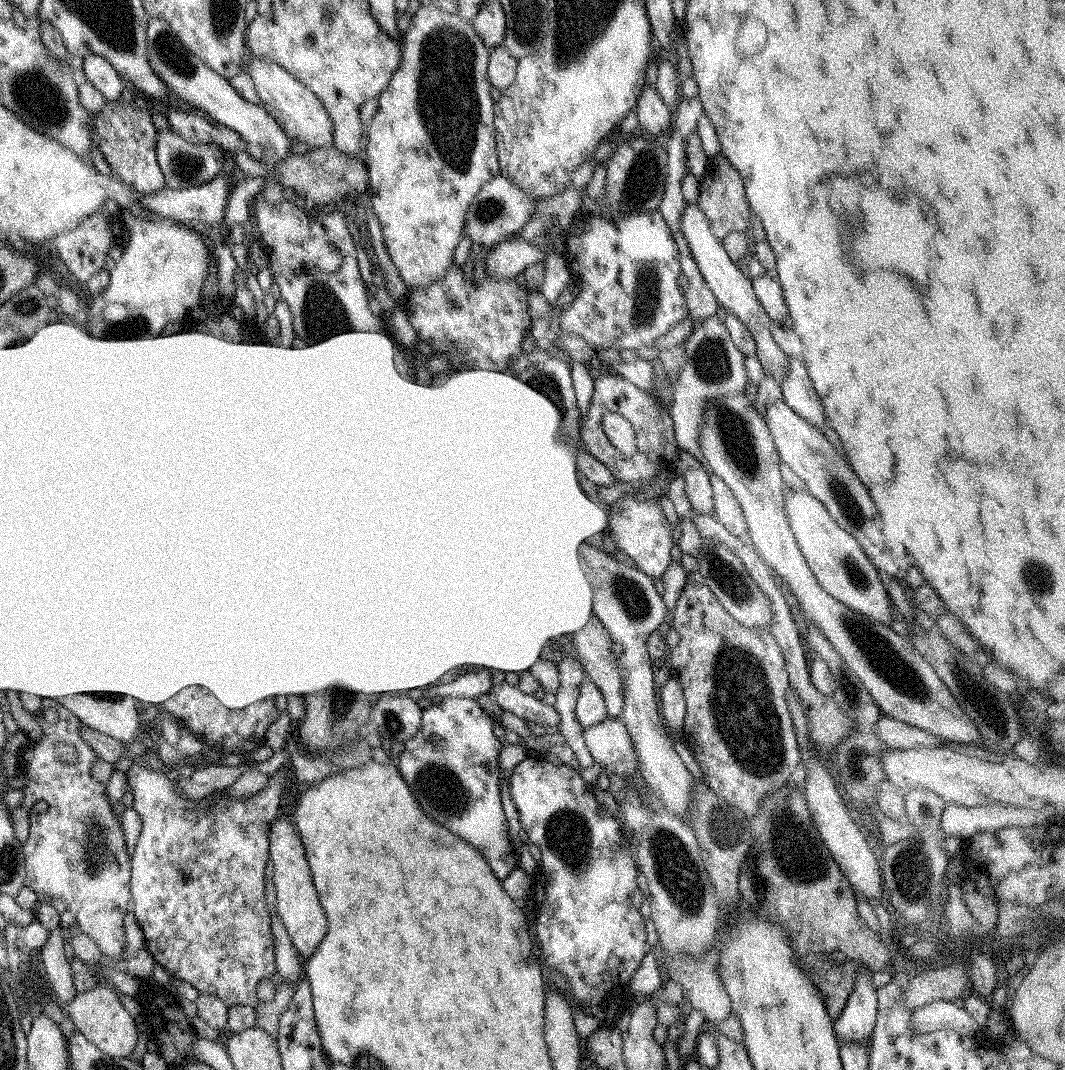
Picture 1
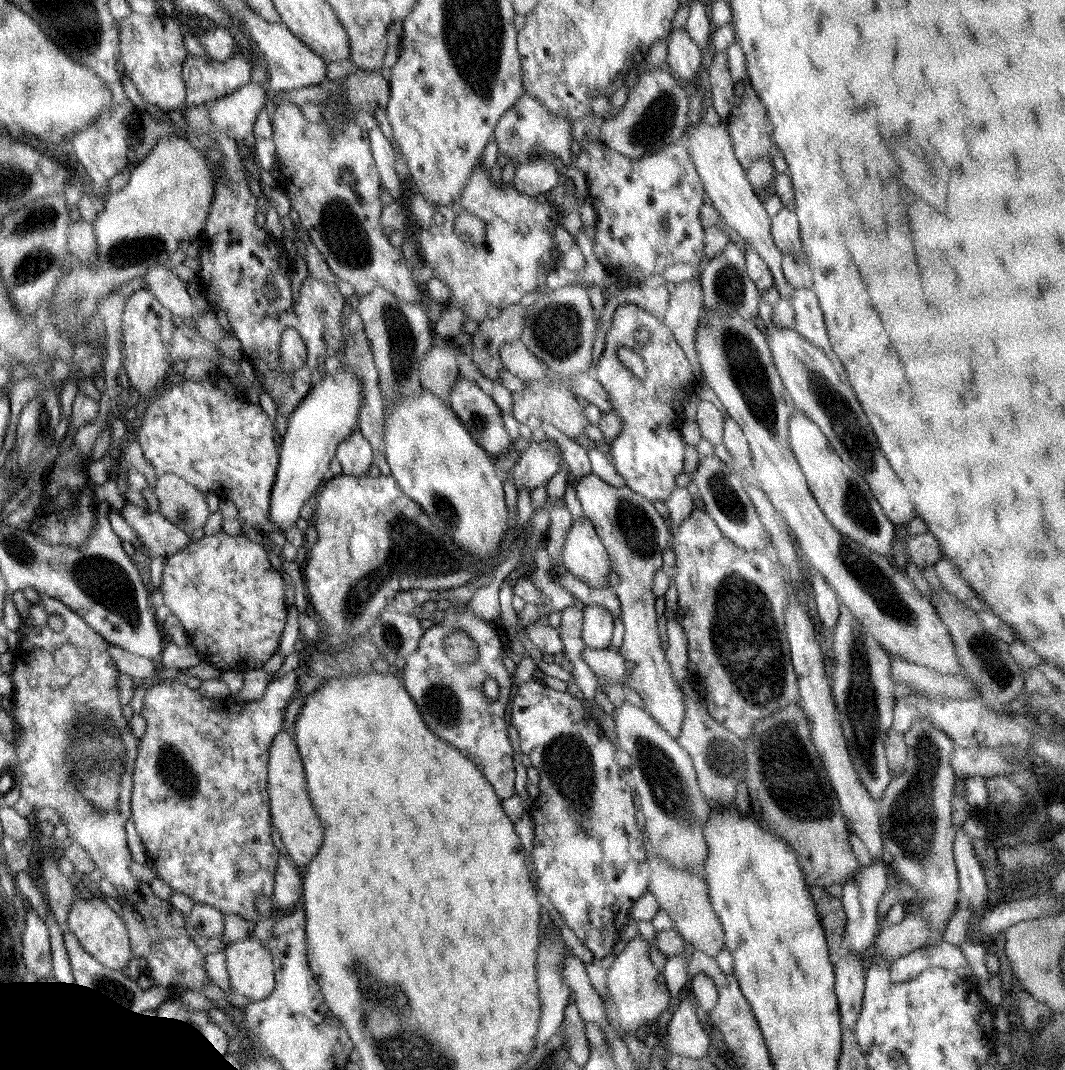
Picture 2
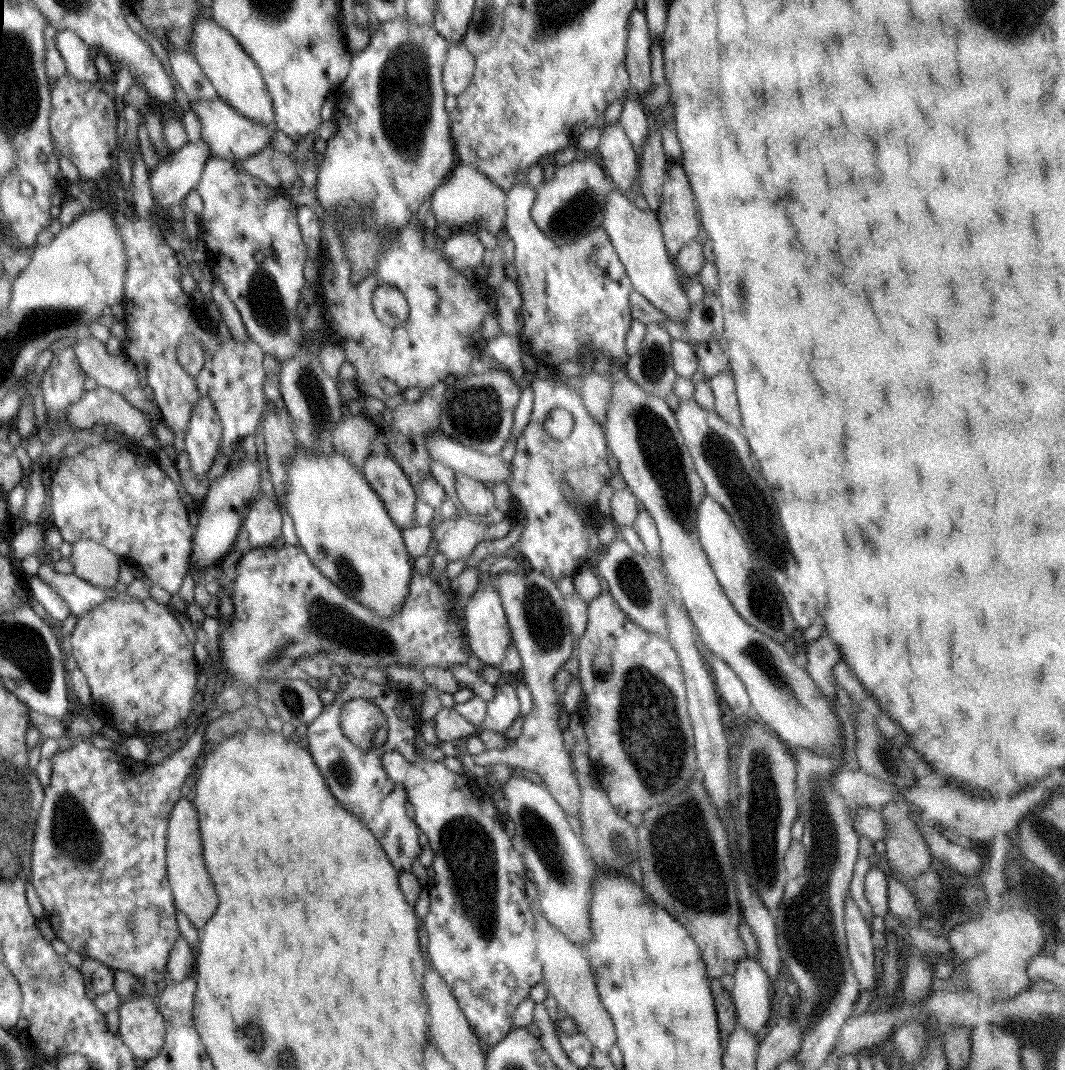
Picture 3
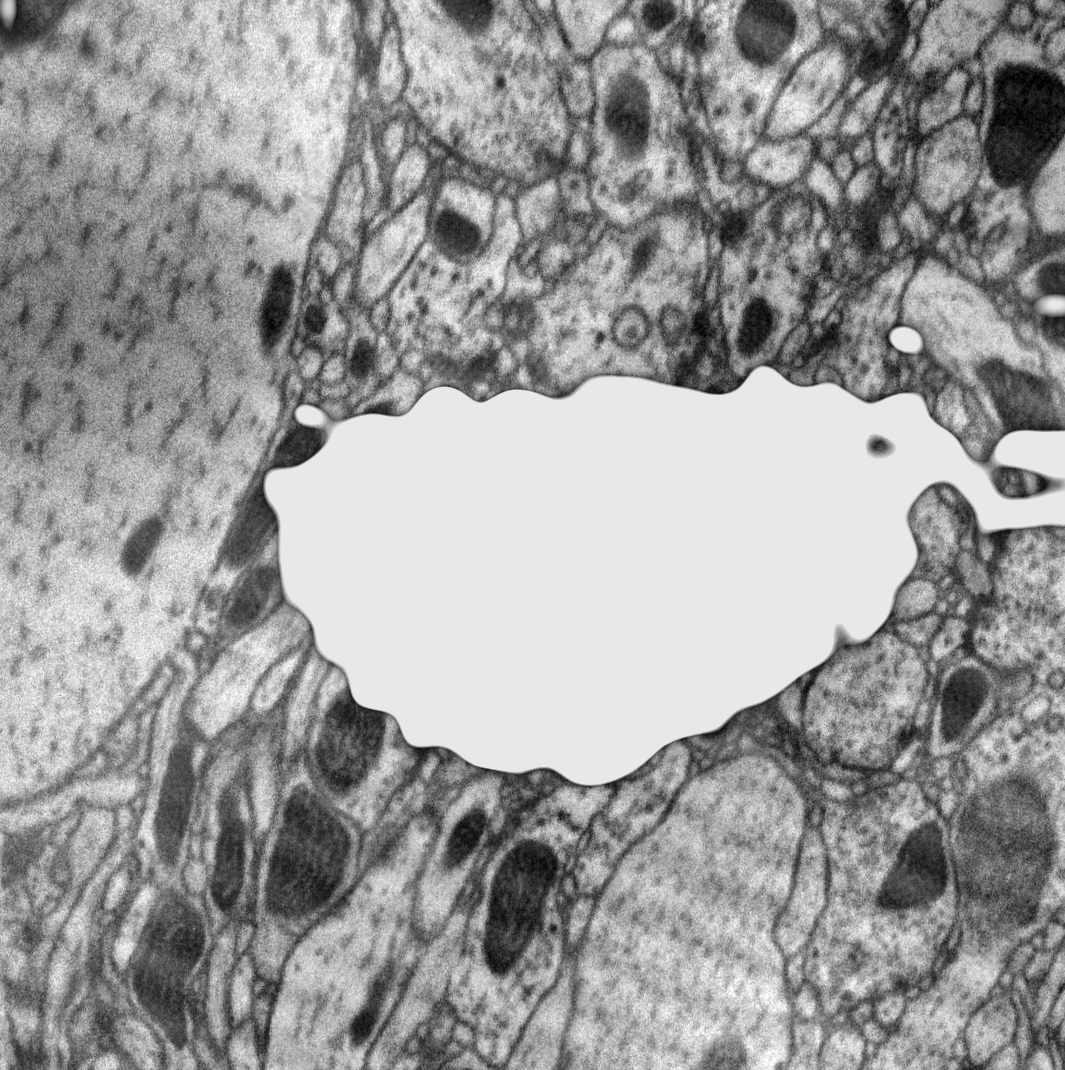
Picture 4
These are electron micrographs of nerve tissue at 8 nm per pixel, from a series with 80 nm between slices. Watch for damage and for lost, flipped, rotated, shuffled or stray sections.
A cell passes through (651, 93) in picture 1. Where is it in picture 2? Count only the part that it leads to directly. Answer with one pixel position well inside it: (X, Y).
(684, 55)

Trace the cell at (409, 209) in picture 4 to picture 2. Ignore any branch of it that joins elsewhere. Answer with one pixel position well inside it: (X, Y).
(725, 182)

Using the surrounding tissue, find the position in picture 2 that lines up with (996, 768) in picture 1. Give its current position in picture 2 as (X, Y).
(998, 710)

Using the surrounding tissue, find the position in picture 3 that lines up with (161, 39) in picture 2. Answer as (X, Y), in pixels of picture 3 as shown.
(93, 102)

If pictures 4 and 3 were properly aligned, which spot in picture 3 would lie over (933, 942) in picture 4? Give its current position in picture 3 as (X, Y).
(56, 904)

